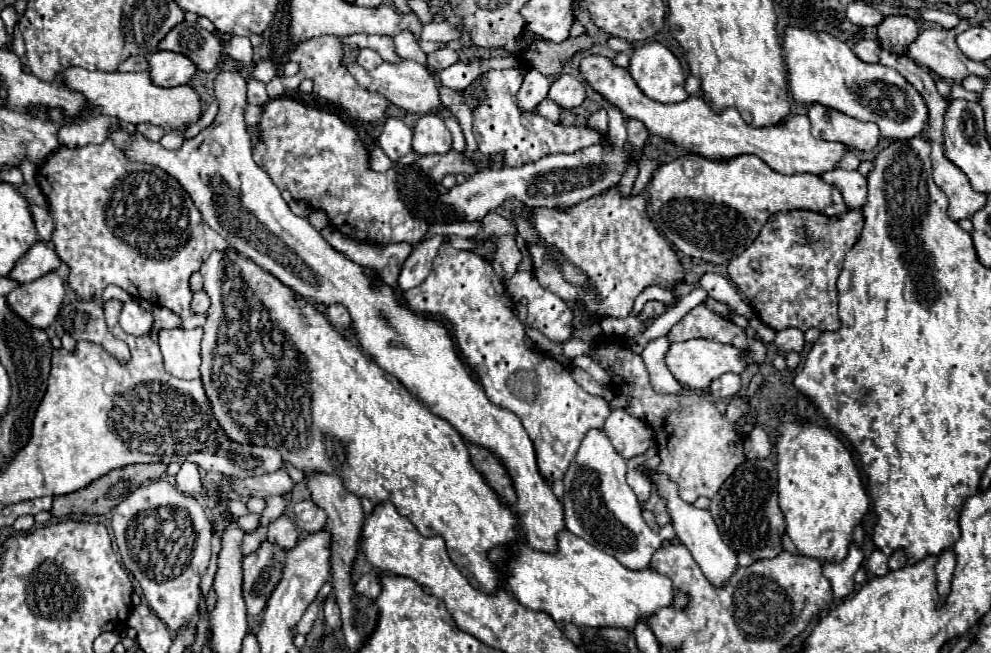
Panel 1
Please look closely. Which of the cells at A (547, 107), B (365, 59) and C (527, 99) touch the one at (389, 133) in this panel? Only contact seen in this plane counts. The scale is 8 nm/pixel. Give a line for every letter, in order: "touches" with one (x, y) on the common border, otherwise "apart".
A: apart
B: apart
C: apart

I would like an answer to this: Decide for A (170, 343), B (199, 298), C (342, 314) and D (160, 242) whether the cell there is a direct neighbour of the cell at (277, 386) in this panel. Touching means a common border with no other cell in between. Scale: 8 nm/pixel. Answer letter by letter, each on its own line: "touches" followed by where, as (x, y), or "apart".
A: touches (200, 353)
B: touches (208, 298)
C: touches (332, 324)
D: touches (209, 256)

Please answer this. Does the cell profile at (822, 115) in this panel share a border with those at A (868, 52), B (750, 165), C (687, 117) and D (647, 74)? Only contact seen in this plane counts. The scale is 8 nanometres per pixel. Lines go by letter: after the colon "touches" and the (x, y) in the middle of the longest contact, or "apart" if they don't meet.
A: apart
B: apart
C: touches (823, 138)
D: apart

